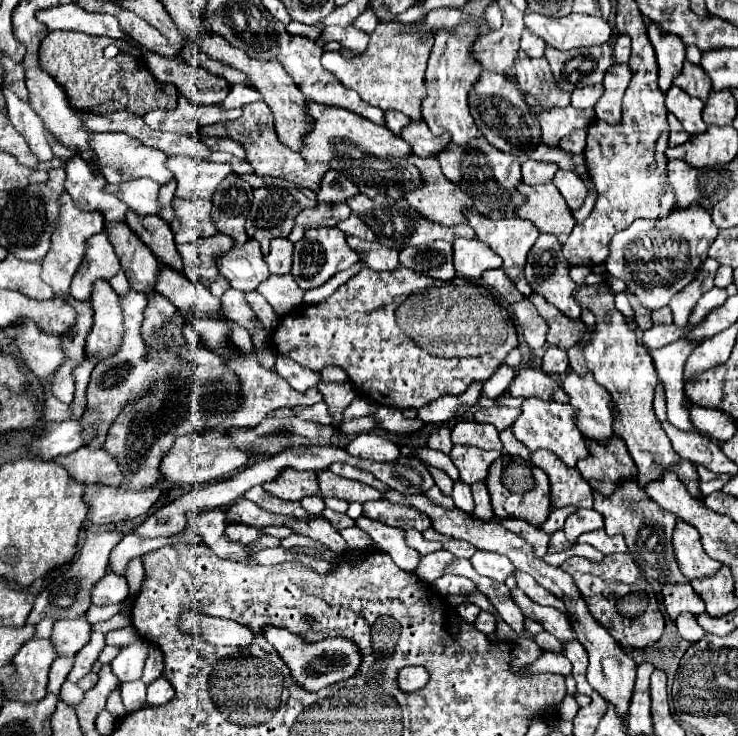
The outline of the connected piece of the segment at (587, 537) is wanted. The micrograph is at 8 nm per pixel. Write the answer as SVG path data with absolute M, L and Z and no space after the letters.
M603 529L583 533L577 541L579 541L579 543L589 543L589 545L593 545L593 547L595 547L597 551L601 551L603 555L611 555L611 553L623 553L623 551L627 551L627 545L625 545L623 535L609 537Z

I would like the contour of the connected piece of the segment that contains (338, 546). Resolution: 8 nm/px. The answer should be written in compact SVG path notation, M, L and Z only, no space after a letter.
M313 517L311 521L305 521L309 523L309 529L307 529L307 535L311 539L317 539L321 541L323 545L327 545L331 551L335 553L343 553L347 549L347 543L345 539L331 527L331 523L323 517Z

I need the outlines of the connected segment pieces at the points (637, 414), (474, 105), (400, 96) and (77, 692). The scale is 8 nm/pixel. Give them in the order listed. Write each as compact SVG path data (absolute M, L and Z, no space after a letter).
M607 283L577 287L577 293L573 293L573 297L581 309L587 309L595 315L595 327L593 331L587 329L587 333L591 333L591 339L585 337L581 343L569 349L571 369L575 373L591 371L595 375L595 381L609 391L613 407L617 409L613 431L617 437L621 437L627 443L627 449L637 465L637 483L643 487L649 481L661 477L665 469L669 469L677 473L677 477L687 485L687 489L695 497L703 497L697 489L695 465L689 463L687 459L681 459L673 451L665 431L661 429L661 423L653 413L653 393L659 383L657 371L649 351L637 343L635 331L627 325L627 319L621 315L621 311L617 311L611 287Z
M483 71L473 89L469 91L469 109L475 125L479 127L479 133L485 135L491 145L505 153L527 155L529 149L535 149L541 143L541 125L537 117L525 103L517 83L507 79L505 73Z
M391 21L391 23L379 23L377 29L371 33L371 41L369 47L353 57L353 59L343 59L339 53L323 53L321 63L325 65L327 71L331 71L345 87L353 89L359 93L359 97L373 105L379 107L383 111L387 109L395 109L405 113L411 121L421 121L421 97L425 97L425 65L433 47L433 37L429 37L429 31L423 31L421 27L415 33L405 33L405 27L411 27L413 23L399 23L399 21Z
M65 681L63 683L63 687L61 687L61 701L65 701L67 705L71 705L71 707L75 707L81 699L83 699L83 695L85 695L85 691L81 691L75 683L71 683L71 681Z

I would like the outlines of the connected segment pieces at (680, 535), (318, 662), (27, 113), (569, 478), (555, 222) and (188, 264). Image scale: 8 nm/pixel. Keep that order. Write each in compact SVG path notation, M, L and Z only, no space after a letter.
M677 521L675 531L673 531L673 551L675 559L679 563L681 573L691 581L695 577L707 577L717 573L721 567L719 561L713 561L705 551L699 541L699 533L693 525L685 521Z
M265 625L261 627L263 637L277 649L277 653L283 657L283 661L289 665L293 679L297 681L297 685L301 685L303 689L309 691L317 691L321 687L327 687L331 683L349 679L357 673L359 663L361 663L361 653L359 649L351 643L351 641L343 641L343 639L329 639L329 641L319 641L319 643L309 643L299 639L297 635L289 633L287 629L281 627L273 627L273 625Z
M3 87L3 95L7 101L9 119L11 119L13 127L25 137L31 153L37 157L37 161L51 161L53 151L47 143L45 127L43 127L39 115L31 109L29 103L25 103L17 95L13 95L13 91L9 87Z
M535 451L531 453L531 463L541 467L551 483L551 505L553 507L593 507L593 489L587 481L577 473L577 469L569 469L555 453L551 451Z
M545 183L535 187L519 185L517 191L525 195L525 203L517 209L517 215L529 219L541 233L551 233L565 243L575 221L559 189L553 183Z
M223 233L197 239L193 243L177 245L185 263L185 275L195 283L211 283L217 271L217 259L233 247L233 239Z

